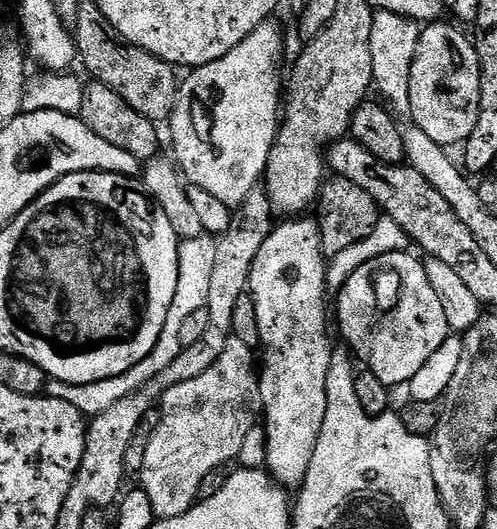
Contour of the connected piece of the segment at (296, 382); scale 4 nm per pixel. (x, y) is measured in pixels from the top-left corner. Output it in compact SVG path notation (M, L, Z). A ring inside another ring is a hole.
M296 216L277 225L262 244L258 260L254 260L248 288L258 308L258 332L262 354L260 376L260 405L262 418L268 431L267 473L281 486L298 488L304 483L310 460L314 460L314 448L318 448L318 436L322 432L322 420L326 420L326 376L332 367L334 345L328 339L330 300L328 304L328 268L326 255L320 245L320 223L312 216Z

